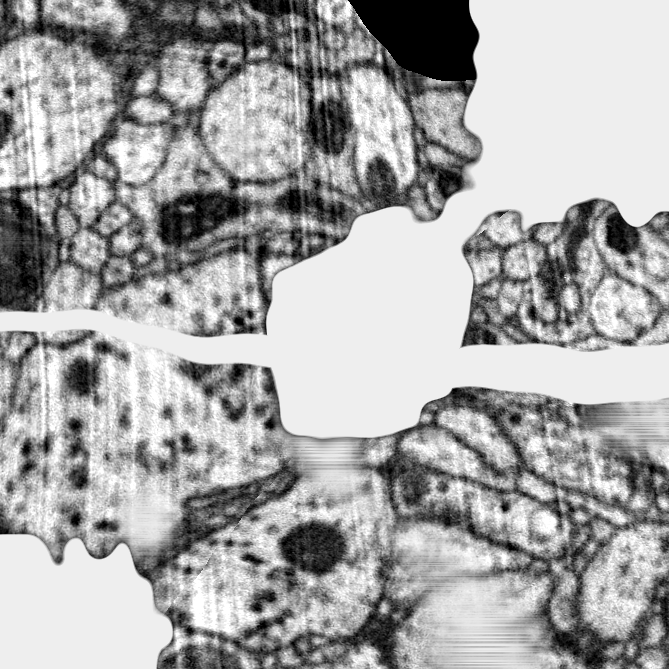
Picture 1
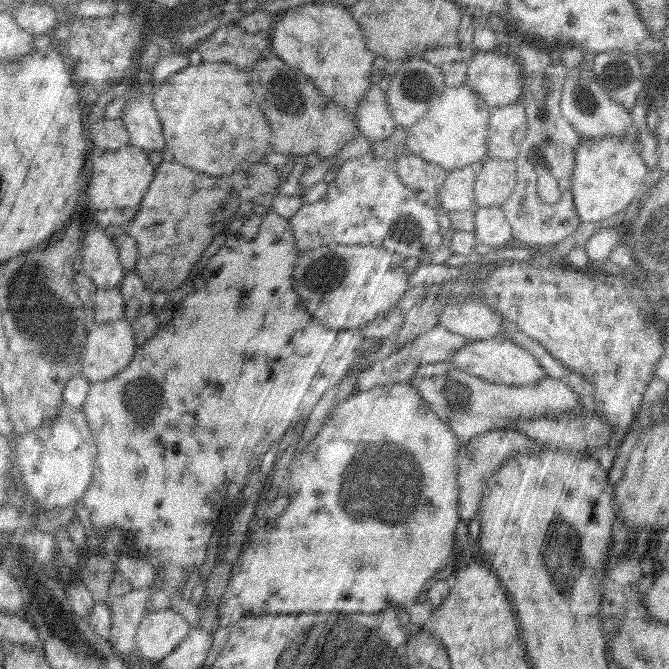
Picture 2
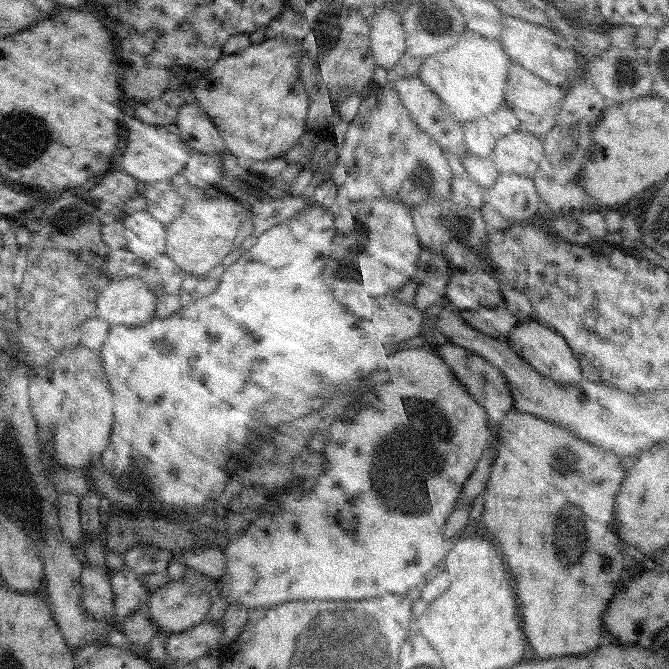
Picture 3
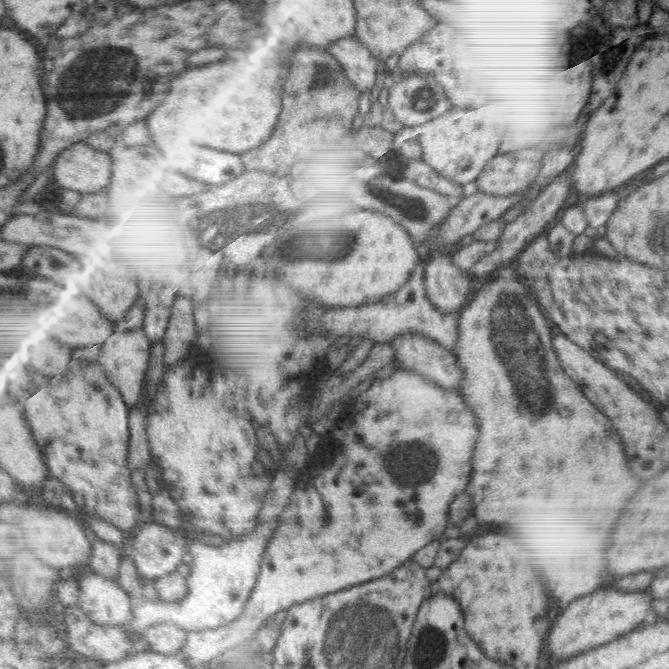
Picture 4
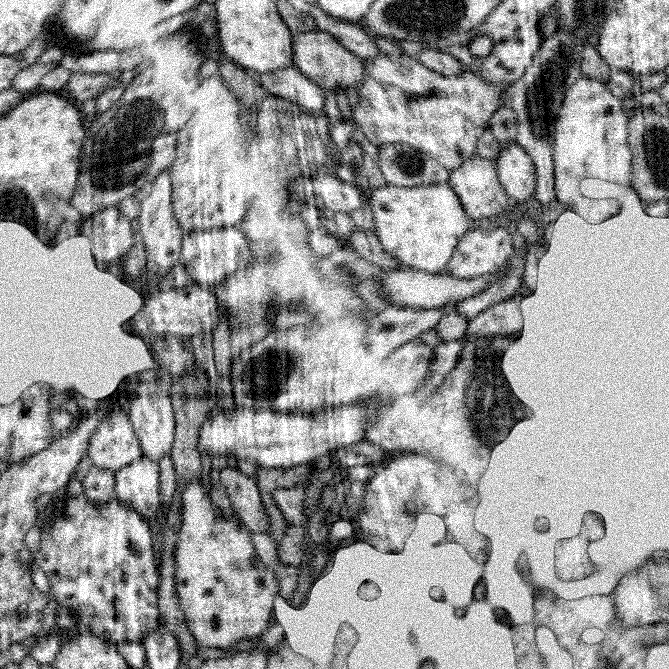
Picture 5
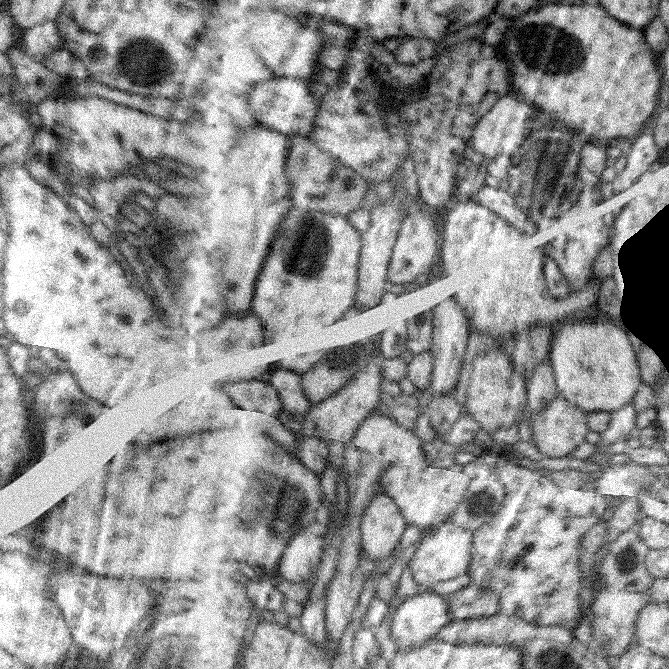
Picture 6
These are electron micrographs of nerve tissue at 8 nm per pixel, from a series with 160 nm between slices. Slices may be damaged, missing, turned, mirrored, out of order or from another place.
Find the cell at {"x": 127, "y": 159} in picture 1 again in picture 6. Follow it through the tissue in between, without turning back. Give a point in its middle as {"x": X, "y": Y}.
{"x": 503, "y": 130}

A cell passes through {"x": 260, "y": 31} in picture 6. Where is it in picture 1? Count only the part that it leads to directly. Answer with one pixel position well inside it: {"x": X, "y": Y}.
{"x": 72, "y": 291}

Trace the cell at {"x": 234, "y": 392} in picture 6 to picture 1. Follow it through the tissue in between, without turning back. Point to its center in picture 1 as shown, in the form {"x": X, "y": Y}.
{"x": 478, "y": 429}

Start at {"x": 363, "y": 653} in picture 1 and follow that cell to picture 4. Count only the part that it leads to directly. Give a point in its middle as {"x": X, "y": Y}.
{"x": 503, "y": 606}

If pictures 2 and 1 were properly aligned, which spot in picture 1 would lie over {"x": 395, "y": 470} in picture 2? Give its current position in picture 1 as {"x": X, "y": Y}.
{"x": 328, "y": 548}

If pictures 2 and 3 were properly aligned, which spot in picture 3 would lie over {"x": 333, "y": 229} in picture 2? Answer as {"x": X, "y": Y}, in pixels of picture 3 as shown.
{"x": 354, "y": 172}

